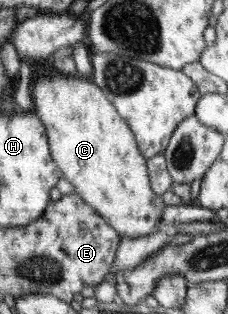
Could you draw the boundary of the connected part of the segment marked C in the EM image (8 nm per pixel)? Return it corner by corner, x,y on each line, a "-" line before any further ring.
48,68
48,74
46,76
40,76
36,82
34,82
34,92
32,93
33,98
33,111
37,114
46,129
48,137
49,150
54,160
54,163
61,170
61,176
66,178
68,182
74,185
75,193
86,203
89,204
116,232
120,235
129,236
130,238
138,238
140,236
150,236
154,234
162,225
162,213
165,209
162,195
156,194
152,190
148,169
147,160
142,157
135,140
134,133
131,128
124,122
124,119
119,115
117,108
110,102
102,89
98,87
90,79
75,78
73,75
64,75
58,73
54,68

